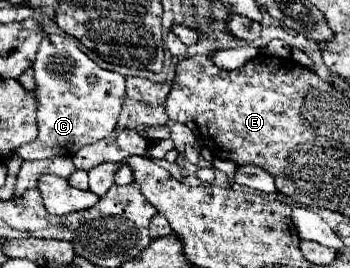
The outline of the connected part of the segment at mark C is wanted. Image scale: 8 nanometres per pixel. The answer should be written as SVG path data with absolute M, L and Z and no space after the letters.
M45 35L35 63L35 95L37 95L37 127L39 135L31 145L21 145L17 155L33 161L55 155L77 153L77 149L107 137L119 119L121 105L125 99L125 77L111 73L93 63L69 35Z

